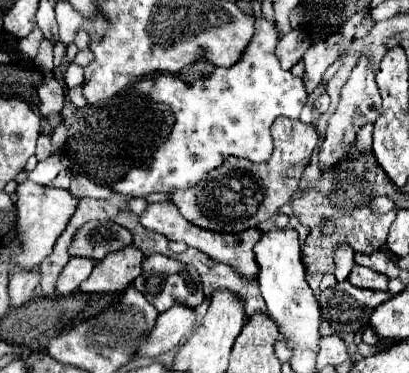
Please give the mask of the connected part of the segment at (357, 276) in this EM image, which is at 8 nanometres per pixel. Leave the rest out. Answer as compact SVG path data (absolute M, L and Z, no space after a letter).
M357 264L353 266L347 280L357 288L371 288L371 290L381 290L381 292L387 292L387 282L389 282L389 278L383 278L383 274L375 270L367 270Z

